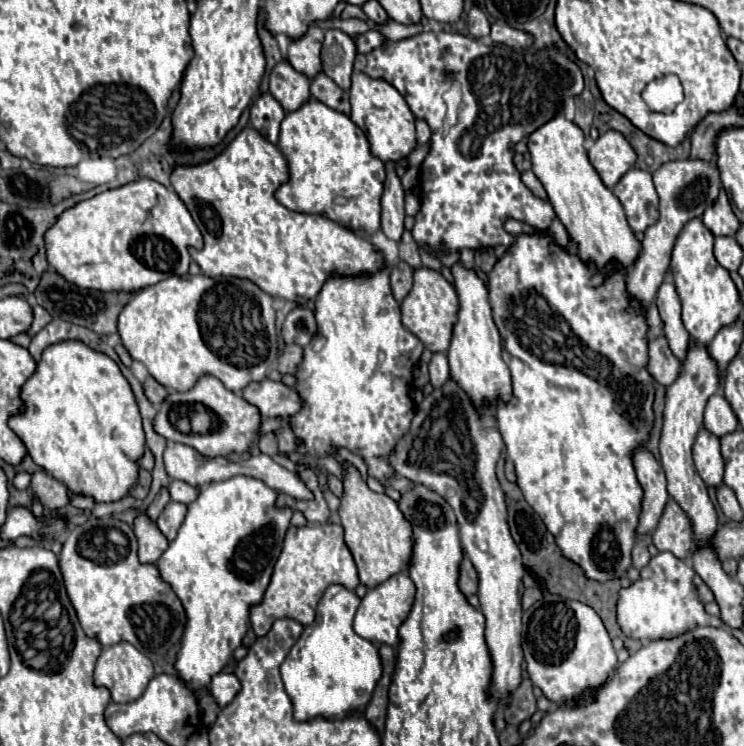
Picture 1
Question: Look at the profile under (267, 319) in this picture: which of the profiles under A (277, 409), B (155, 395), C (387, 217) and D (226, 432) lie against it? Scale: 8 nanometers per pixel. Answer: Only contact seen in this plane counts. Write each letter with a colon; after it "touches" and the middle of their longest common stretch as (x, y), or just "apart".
A: touches (251, 383)
B: touches (158, 381)
C: apart
D: touches (203, 376)

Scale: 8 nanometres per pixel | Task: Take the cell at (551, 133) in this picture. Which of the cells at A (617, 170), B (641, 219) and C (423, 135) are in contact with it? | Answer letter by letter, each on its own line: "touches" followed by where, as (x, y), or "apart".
A: touches (596, 170)
B: touches (623, 209)
C: apart

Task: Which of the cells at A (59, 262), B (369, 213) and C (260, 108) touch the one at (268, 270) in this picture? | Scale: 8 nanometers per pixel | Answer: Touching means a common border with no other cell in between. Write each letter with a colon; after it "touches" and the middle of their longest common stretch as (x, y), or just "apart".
A: touches (194, 222)
B: touches (297, 210)
C: touches (262, 135)

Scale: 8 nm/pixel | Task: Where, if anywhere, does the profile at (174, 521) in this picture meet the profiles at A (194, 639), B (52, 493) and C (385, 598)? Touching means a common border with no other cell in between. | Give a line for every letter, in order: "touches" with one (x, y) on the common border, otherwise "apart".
A: touches (181, 524)
B: apart
C: apart

